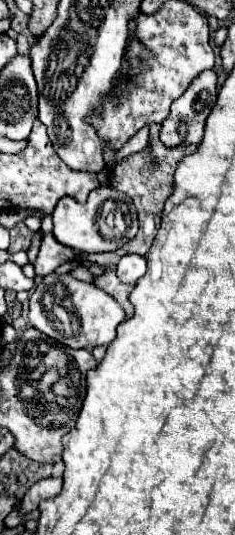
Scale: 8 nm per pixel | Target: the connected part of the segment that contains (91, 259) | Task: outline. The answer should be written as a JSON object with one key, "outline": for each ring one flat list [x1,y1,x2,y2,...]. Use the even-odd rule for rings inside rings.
{"outline":[[153,124,153,126,151,126,151,136,149,136,149,148,143,150,143,152,137,152,137,154,127,156,123,162,119,162,117,166,113,166,111,176,109,176,111,186,113,186,115,190,119,190,119,192,131,196,133,202,135,202,135,206,137,206,137,212,139,212,139,232,137,232,137,236,135,236,133,240,129,240,129,244,121,246,121,248,115,250,115,252,103,252,103,254,93,254,93,256,79,254,73,264,59,266,59,268,55,270,55,274,67,274,67,272,71,272,71,268,75,268,75,266,81,264,81,262,87,262,87,264,101,264,103,268,111,268,111,266,115,266,115,264,119,262,119,258,125,256,125,254,135,252,135,254,145,256,145,254,149,252,149,248,151,248,151,242,153,242,157,230,159,230,163,204,165,204,165,200,173,194,173,172,175,172,175,166,177,166,177,162,179,162,183,156,189,156,189,154,193,154,195,150,197,150,197,146,187,146,187,144,175,146,175,148,165,148,165,146,161,144,161,140,159,140,159,126],[149,156,155,158,155,164,149,162]]}

